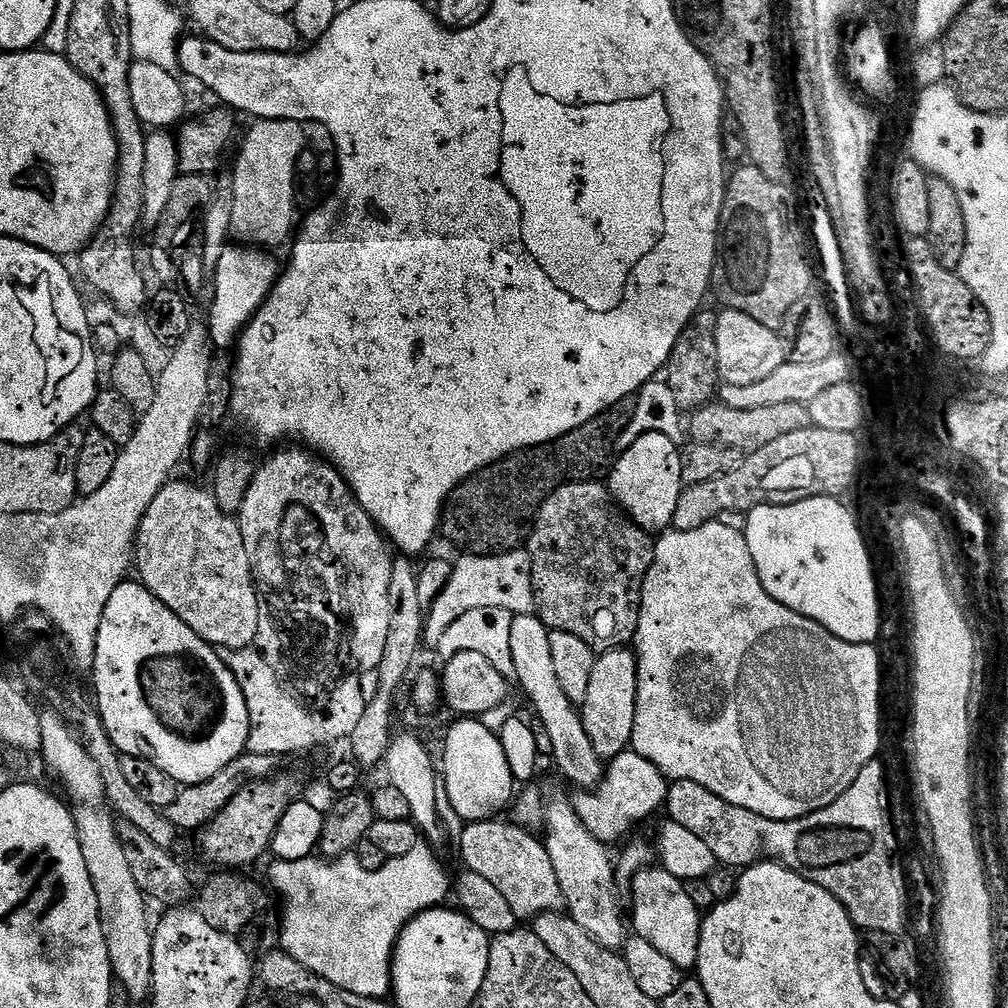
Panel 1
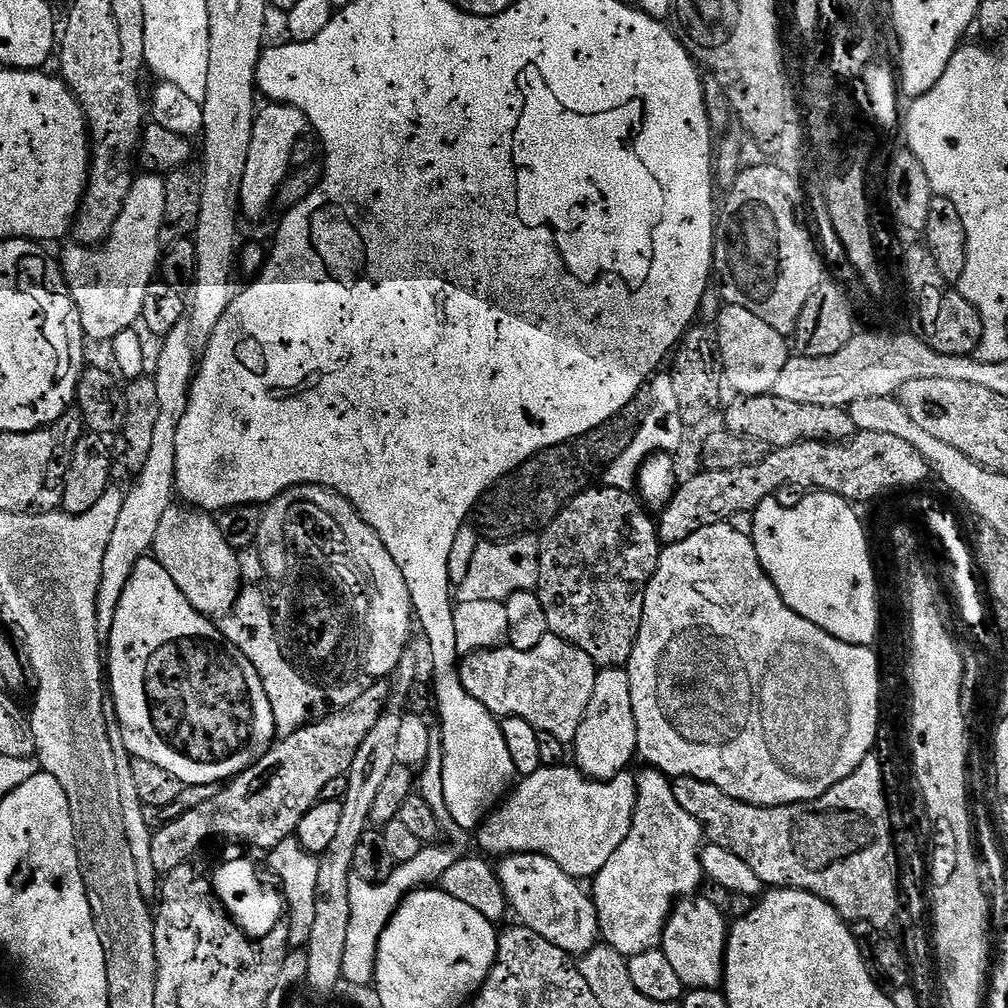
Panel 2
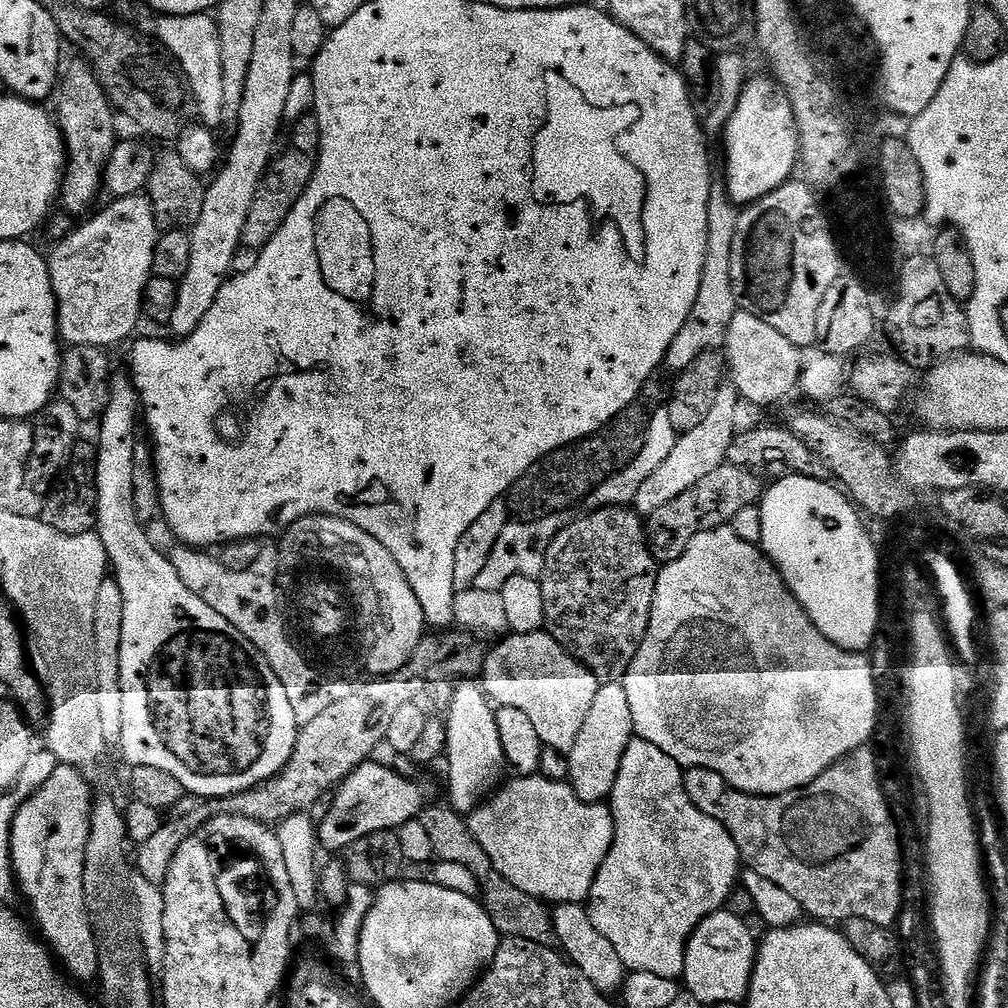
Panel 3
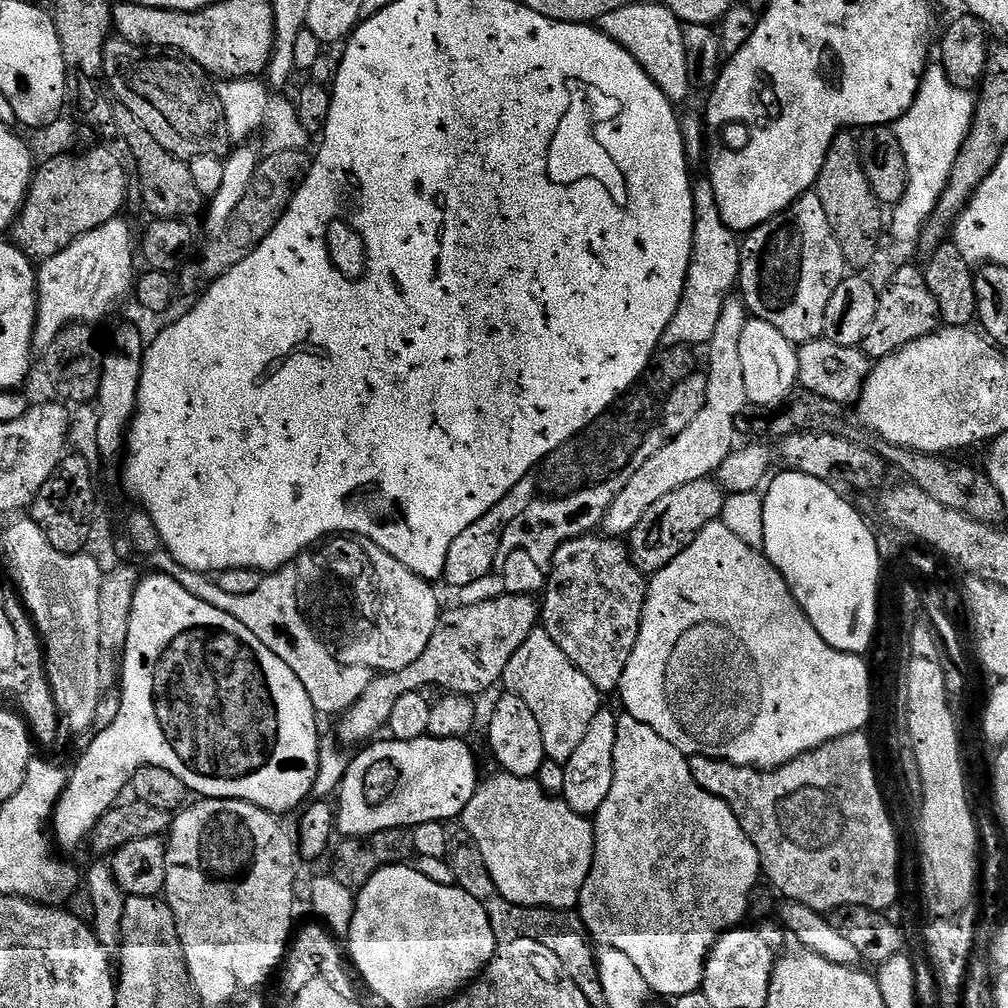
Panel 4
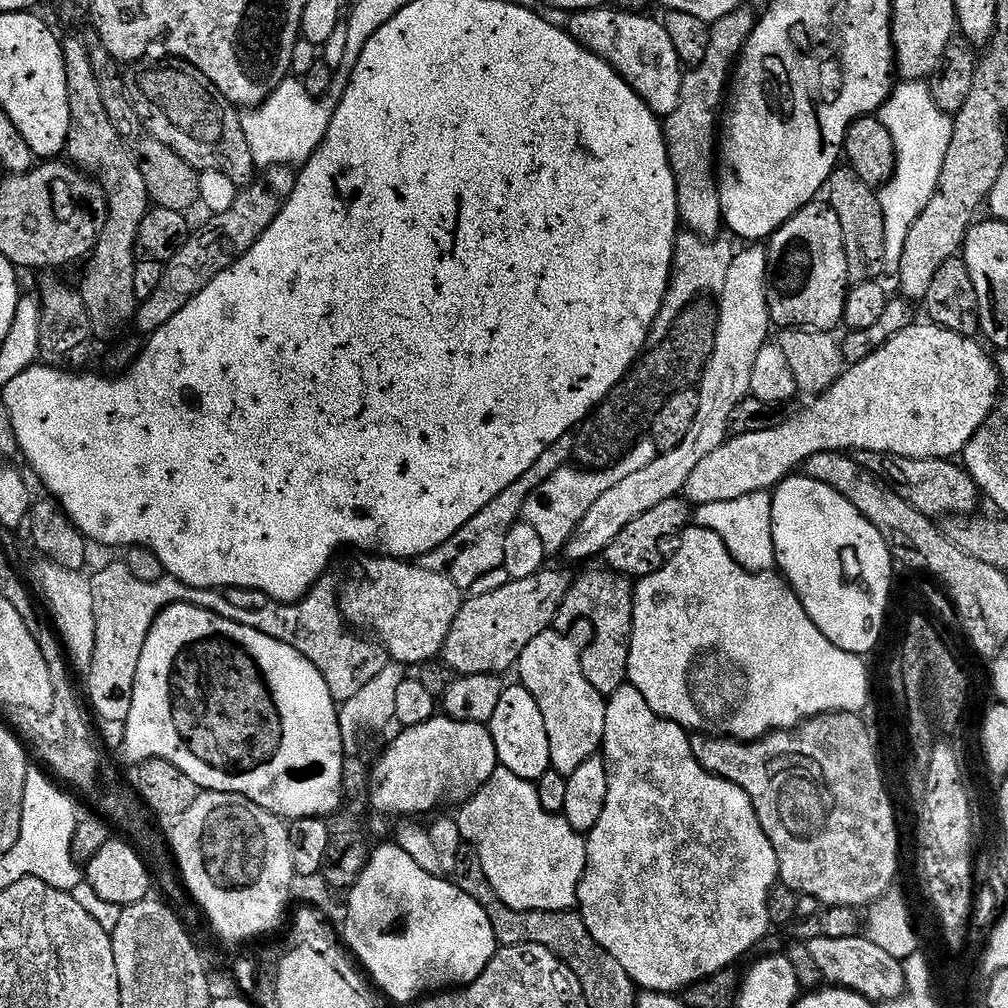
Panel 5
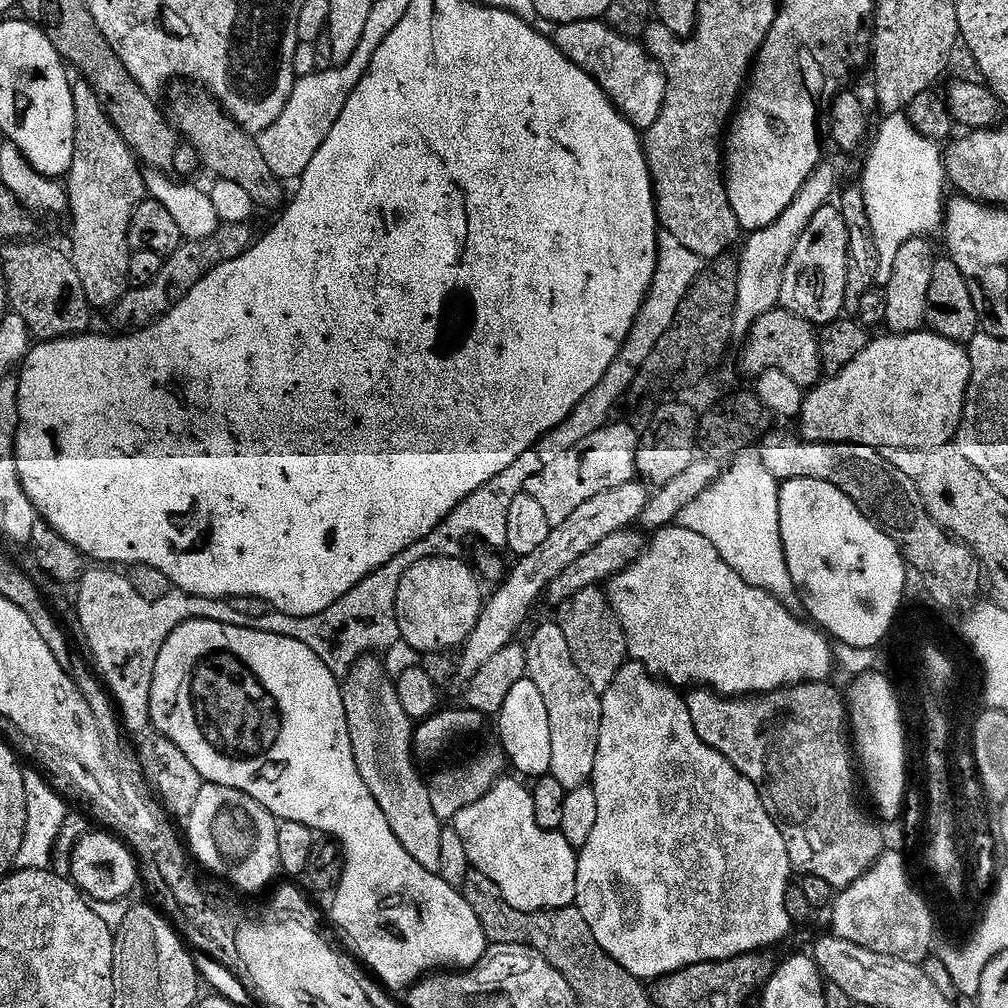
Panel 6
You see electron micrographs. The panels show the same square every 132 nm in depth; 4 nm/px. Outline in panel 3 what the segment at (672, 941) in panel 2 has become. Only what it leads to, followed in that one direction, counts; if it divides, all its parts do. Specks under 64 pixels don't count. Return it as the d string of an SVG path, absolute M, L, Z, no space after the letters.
M721 910L705 916L704 921L692 931L684 950L684 974L682 984L689 988L691 999L700 1001L701 1005L719 1006L722 1003L737 1003L747 997L752 983L752 970L758 951L757 941L752 941L752 932L729 910Z

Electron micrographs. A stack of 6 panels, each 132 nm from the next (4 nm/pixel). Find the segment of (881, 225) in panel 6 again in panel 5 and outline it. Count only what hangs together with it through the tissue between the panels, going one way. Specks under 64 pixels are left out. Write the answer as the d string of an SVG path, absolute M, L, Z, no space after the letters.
M900 82L880 107L878 119L886 126L890 138L894 138L896 147L896 175L878 192L884 219L884 272L896 278L900 274L906 234L910 234L918 214L926 210L926 202L930 202L938 186L938 174L942 174L942 162L952 137L953 117L938 110L927 83Z

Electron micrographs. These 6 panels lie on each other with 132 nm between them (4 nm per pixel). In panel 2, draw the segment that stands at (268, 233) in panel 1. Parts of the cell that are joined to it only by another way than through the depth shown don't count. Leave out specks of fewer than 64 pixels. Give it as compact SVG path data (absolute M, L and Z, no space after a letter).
M272 102L264 107L259 109L256 116L249 157L246 160L246 172L243 175L240 191L241 211L246 218L247 216L260 218L269 206L272 206L276 193L290 174L292 149L310 128L306 116L292 105Z

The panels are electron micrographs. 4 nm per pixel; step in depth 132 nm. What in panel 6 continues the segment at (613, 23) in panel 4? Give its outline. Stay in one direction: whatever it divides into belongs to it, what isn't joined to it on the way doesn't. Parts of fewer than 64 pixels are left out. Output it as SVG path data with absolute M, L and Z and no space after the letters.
M603 19L558 24L554 31L558 50L598 82L608 101L623 114L625 120L638 130L646 130L658 122L658 114L662 114L662 106L666 102L666 74L639 39L618 34Z

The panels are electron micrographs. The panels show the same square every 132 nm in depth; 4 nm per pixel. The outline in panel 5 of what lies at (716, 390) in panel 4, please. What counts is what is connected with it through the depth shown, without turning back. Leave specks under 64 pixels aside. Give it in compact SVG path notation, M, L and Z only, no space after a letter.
M748 246L745 252L737 251L730 262L730 270L726 274L726 286L718 293L718 315L716 318L716 341L714 350L707 367L707 380L704 382L702 402L698 402L698 414L694 418L694 426L690 426L690 434L682 438L682 442L674 450L660 452L643 470L628 475L623 482L618 482L618 486L613 486L611 490L606 490L590 510L586 510L586 518L578 522L570 542L564 547L563 555L569 556L572 560L588 560L591 556L603 557L604 551L612 545L614 538L634 522L634 518L642 518L646 510L654 510L658 502L677 499L683 493L686 482L690 474L698 467L698 462L702 458L714 454L718 446L722 446L724 441L729 439L732 415L738 406L738 402L749 399L752 391L750 374L754 374L754 358L758 358L758 350L762 350L764 345L769 343L768 328L773 327L772 319L768 313L768 299L766 290L768 289L768 253L763 247Z

